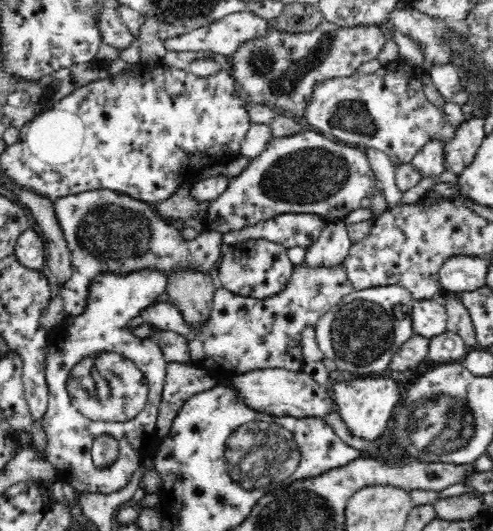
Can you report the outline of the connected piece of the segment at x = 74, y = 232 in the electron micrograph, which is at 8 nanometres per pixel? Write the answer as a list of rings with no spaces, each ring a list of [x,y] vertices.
[[[110,190],[85,191],[78,195],[67,195],[67,197],[53,200],[55,218],[58,220],[59,228],[63,231],[63,238],[67,242],[67,248],[71,252],[72,276],[68,285],[62,288],[64,295],[65,315],[78,316],[85,311],[89,299],[89,289],[92,280],[97,275],[121,274],[140,272],[141,270],[157,270],[171,279],[171,274],[181,270],[195,270],[209,274],[219,264],[225,249],[222,234],[217,231],[211,233],[201,232],[201,237],[195,241],[183,239],[181,231],[164,221],[156,209],[151,209],[147,202],[133,199],[129,195]]]

